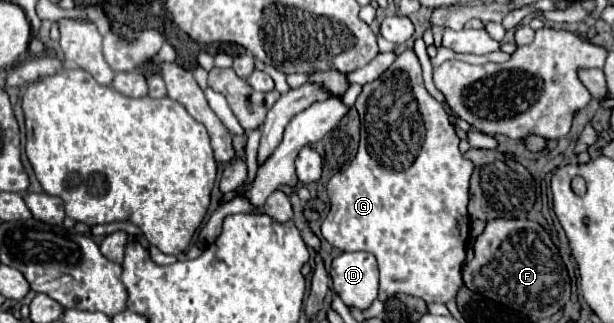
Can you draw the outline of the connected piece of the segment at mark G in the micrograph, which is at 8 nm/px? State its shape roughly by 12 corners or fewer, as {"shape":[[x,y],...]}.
{"shape":[[405,50],[357,98],[323,238],[457,296],[473,162]]}

